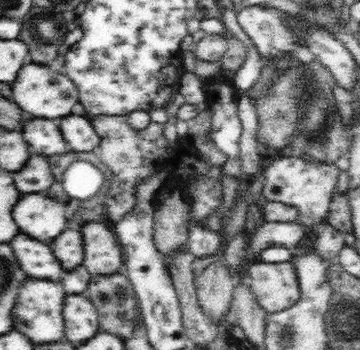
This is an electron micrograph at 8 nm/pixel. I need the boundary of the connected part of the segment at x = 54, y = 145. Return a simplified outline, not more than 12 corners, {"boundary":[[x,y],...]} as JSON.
{"boundary":[[32,119],[22,133],[30,153],[62,155],[60,119]]}

